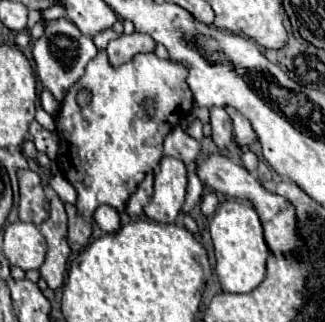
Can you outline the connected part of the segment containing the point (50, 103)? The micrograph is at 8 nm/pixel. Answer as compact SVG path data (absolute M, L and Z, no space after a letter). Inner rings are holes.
M44 89L42 93L40 94L40 103L42 108L49 114L53 116L58 114L60 105L56 101L56 99L53 97L51 92L48 91L47 89Z

